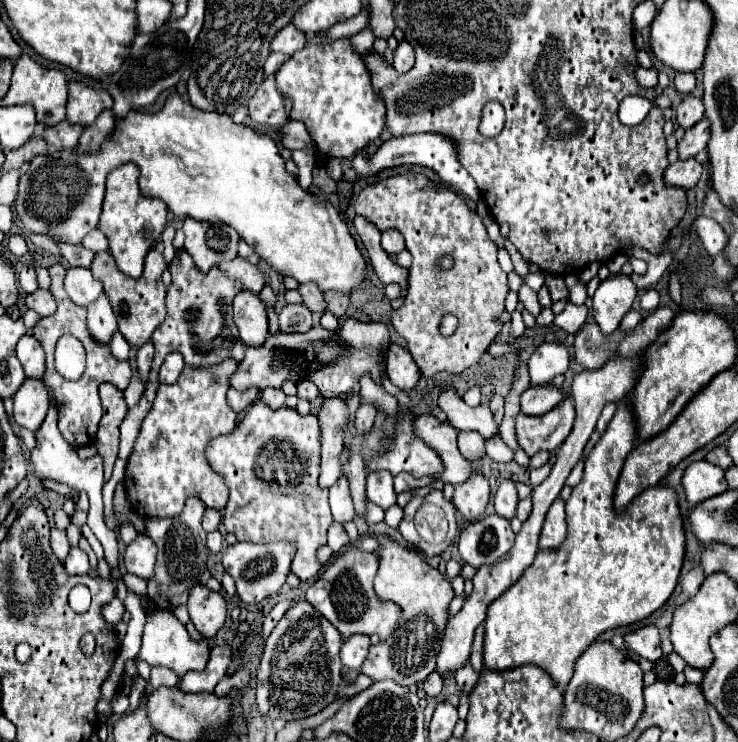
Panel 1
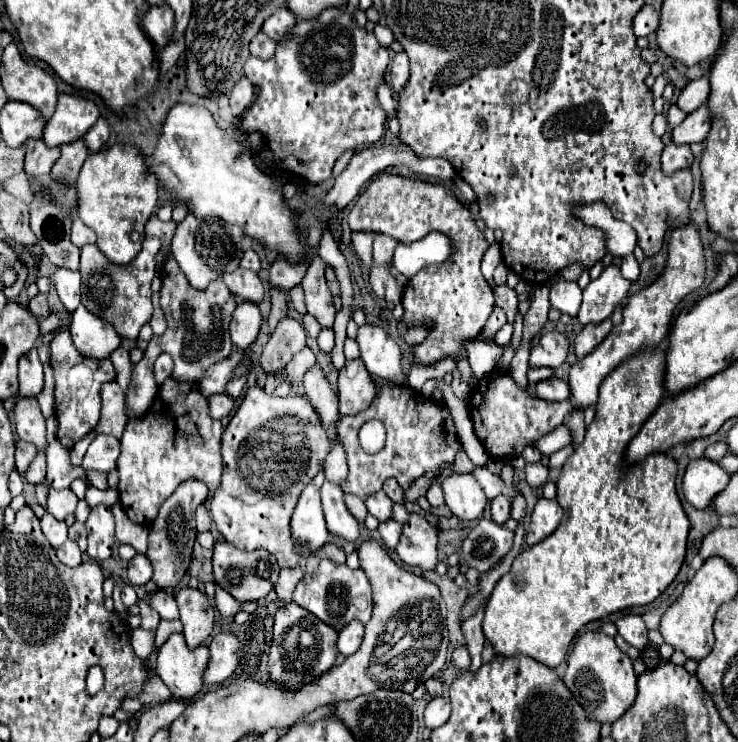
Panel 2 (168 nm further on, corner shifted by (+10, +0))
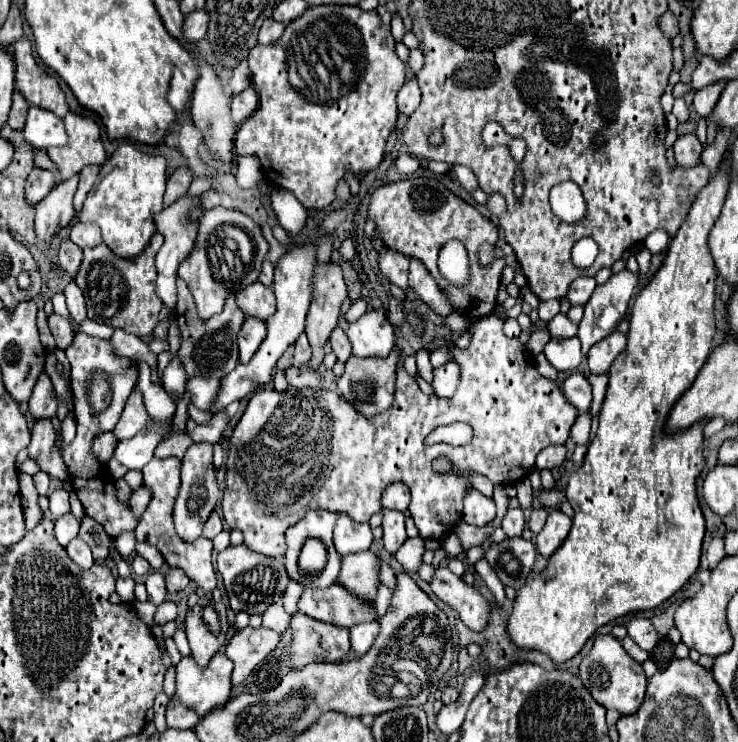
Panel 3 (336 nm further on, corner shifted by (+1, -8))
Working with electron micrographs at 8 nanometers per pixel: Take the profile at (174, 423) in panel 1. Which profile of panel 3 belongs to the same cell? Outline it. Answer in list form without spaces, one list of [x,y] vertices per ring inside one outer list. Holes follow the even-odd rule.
[[[154,458],[150,464],[142,468],[142,474],[144,474],[144,484],[152,488],[152,500],[140,518],[140,524],[136,528],[136,540],[156,546],[170,566],[182,568],[188,574],[188,578],[196,582],[202,590],[212,592],[216,588],[216,572],[212,566],[212,542],[206,538],[186,542],[176,534],[172,522],[172,508],[180,488],[180,458],[164,458],[164,460]]]

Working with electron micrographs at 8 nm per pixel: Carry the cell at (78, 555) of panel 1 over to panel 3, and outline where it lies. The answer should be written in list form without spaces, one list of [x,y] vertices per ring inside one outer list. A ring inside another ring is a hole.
[[[74,538],[68,542],[66,546],[66,552],[68,556],[80,566],[80,568],[90,568],[94,564],[94,558],[92,558],[92,552],[90,552],[90,546],[82,540],[82,538]]]

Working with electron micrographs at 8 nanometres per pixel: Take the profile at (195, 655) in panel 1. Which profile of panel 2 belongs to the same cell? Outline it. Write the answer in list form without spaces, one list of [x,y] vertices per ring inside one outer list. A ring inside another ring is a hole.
[[[171,634],[157,654],[157,674],[175,698],[193,698],[203,682],[201,672],[209,660],[207,646],[189,650],[181,634]]]

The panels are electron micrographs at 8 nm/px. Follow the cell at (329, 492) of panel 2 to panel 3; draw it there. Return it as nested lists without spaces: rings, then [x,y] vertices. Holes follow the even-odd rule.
[[[338,516],[334,526],[334,546],[340,556],[368,550],[372,544],[372,530],[368,524],[354,524],[348,516]]]

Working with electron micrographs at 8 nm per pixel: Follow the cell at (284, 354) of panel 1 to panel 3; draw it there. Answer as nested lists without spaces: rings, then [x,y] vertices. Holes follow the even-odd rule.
[[[204,376],[186,378],[186,392],[190,394],[192,404],[204,412],[210,410],[210,404],[218,394],[218,388],[220,388],[218,378],[204,378]]]

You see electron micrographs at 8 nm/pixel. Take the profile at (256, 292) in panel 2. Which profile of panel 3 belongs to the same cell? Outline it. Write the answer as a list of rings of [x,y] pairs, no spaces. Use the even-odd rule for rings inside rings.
[[[254,282],[248,288],[244,288],[242,292],[238,292],[236,302],[238,302],[238,308],[246,316],[254,316],[258,320],[266,320],[276,312],[274,292],[272,292],[272,288],[264,286],[262,282]]]

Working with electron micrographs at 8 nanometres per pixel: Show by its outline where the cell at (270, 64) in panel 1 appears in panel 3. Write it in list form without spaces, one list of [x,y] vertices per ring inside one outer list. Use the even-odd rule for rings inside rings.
[[[266,18],[262,28],[260,28],[260,34],[258,34],[258,42],[260,44],[272,44],[276,42],[284,32],[284,24],[282,22],[276,22],[272,18]]]

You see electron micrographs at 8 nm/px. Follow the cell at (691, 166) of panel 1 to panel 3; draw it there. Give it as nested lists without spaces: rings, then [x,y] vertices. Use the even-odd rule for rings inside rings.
[[[684,134],[674,142],[674,156],[678,166],[684,166],[684,168],[696,166],[700,160],[700,154],[702,154],[702,144],[694,134]]]

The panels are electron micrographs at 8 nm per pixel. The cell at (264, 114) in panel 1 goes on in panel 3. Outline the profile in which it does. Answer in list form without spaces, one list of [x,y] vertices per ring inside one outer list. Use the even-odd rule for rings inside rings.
[[[246,88],[232,98],[232,116],[236,124],[242,124],[246,118],[250,118],[256,108],[258,108],[258,94],[254,92],[254,88]]]

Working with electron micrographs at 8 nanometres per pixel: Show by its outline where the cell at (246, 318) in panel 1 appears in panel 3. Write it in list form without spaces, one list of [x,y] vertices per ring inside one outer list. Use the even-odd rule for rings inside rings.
[[[246,318],[246,322],[242,324],[240,332],[238,332],[238,352],[240,352],[240,362],[246,362],[250,356],[254,356],[254,352],[258,350],[258,346],[262,344],[266,336],[266,324],[262,320],[254,320],[254,318]]]

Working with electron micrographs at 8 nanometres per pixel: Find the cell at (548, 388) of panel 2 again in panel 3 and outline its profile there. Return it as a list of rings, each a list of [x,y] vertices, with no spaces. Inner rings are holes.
[[[574,372],[574,374],[570,374],[570,376],[564,380],[562,392],[564,392],[566,398],[570,400],[570,404],[574,404],[574,406],[578,408],[578,412],[590,410],[592,386],[590,386],[590,382],[588,382],[580,372]]]

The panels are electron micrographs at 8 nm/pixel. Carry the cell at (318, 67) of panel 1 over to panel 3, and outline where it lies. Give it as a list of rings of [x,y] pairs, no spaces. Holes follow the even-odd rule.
[[[320,4],[320,6],[308,8],[304,14],[300,14],[292,22],[288,22],[288,26],[286,26],[286,30],[284,30],[284,34],[282,34],[282,38],[278,42],[268,44],[268,46],[256,44],[250,50],[248,62],[250,62],[250,72],[252,72],[252,84],[254,84],[256,92],[260,94],[260,108],[236,132],[236,142],[234,142],[236,144],[236,152],[240,156],[256,156],[260,160],[260,164],[262,164],[264,176],[270,182],[290,190],[306,208],[314,208],[314,210],[328,208],[336,200],[336,184],[338,184],[338,180],[344,178],[346,172],[374,170],[382,162],[382,152],[384,152],[388,134],[390,134],[392,126],[398,122],[396,94],[406,82],[406,66],[396,56],[394,46],[396,46],[396,42],[394,42],[394,38],[390,34],[390,26],[382,24],[382,20],[380,20],[376,10],[364,12],[358,6],[348,6],[348,4]]]

